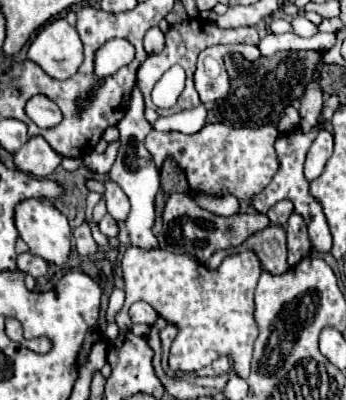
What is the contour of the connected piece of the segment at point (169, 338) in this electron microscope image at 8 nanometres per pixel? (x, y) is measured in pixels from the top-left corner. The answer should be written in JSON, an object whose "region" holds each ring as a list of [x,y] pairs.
{"region":[[[167,326],[167,328],[163,328],[161,330],[161,346],[163,346],[163,366],[167,368],[167,352],[169,352],[169,346],[171,346],[171,342],[173,342],[173,338],[175,338],[175,334],[177,334],[177,328],[175,326]]]}

